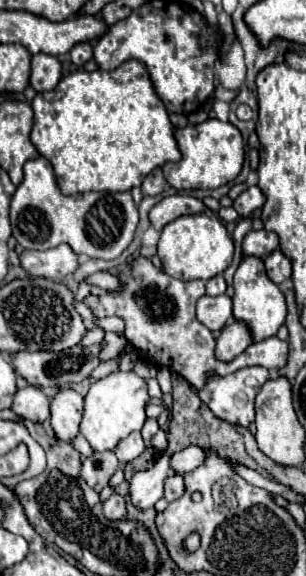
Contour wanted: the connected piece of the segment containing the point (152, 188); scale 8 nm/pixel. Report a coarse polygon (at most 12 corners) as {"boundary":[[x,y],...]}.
{"boundary":[[153,170],[141,184],[145,196],[163,192],[165,176]]}

